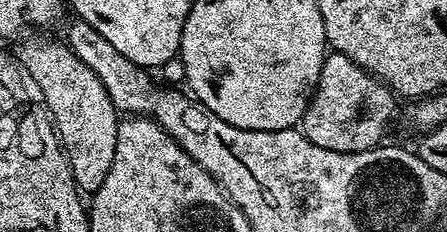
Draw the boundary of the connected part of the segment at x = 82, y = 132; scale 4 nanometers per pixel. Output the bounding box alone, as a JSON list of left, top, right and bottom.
[18,40,120,192]

